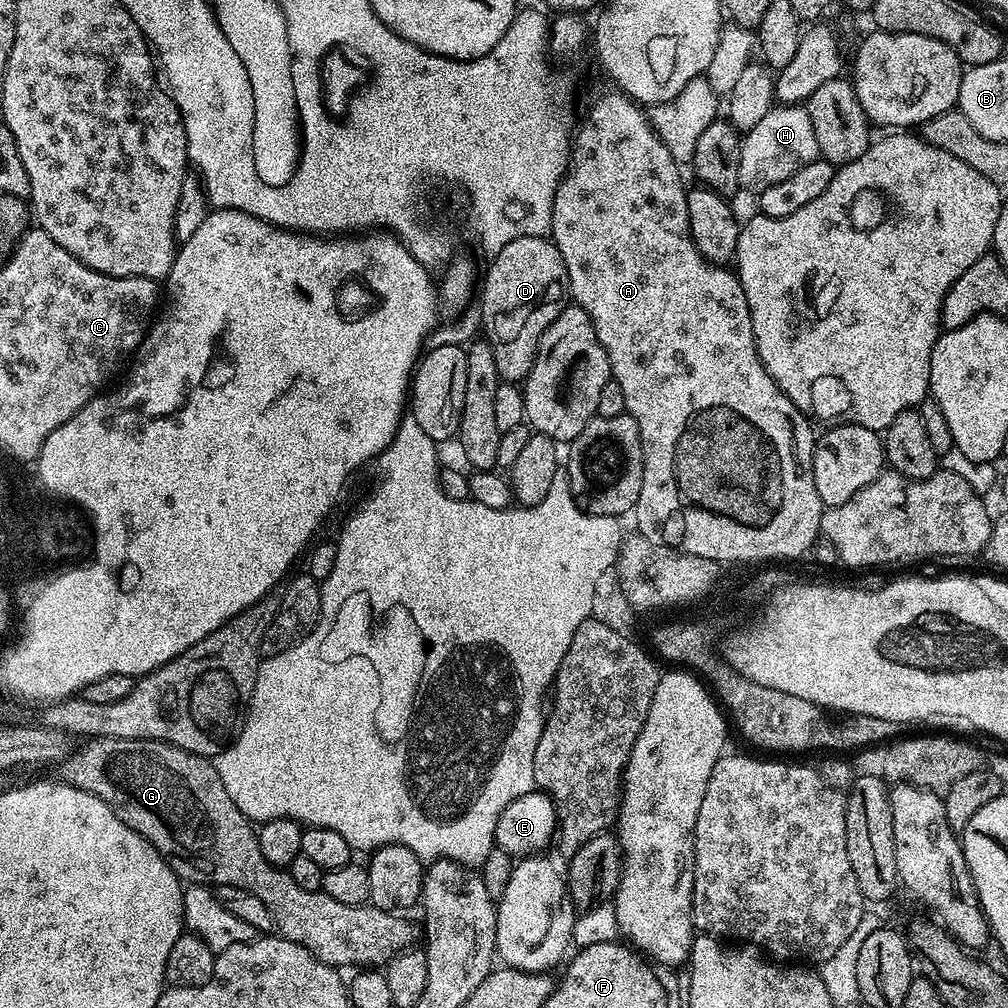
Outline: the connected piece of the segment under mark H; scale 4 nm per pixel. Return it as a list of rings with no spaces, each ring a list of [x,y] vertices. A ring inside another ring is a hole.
[[[774,106],[749,132],[743,133],[740,141],[740,161],[738,178],[740,188],[760,193],[782,178],[790,178],[794,170],[802,170],[820,156],[818,138],[814,138],[814,122],[804,106]]]

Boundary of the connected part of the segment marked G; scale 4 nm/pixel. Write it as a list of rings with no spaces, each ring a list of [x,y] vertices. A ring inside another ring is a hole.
[[[92,738],[75,749],[69,755],[68,759],[59,765],[59,779],[65,784],[71,784],[73,788],[94,794],[98,798],[102,798],[102,802],[106,802],[106,806],[110,806],[110,810],[114,810],[114,814],[122,822],[126,822],[126,826],[130,826],[130,830],[137,832],[140,837],[150,846],[154,846],[154,850],[158,850],[160,855],[169,861],[177,862],[181,860],[184,868],[188,872],[196,875],[195,883],[200,886],[238,886],[242,890],[246,890],[250,894],[254,894],[266,906],[266,910],[270,910],[272,922],[275,931],[283,936],[285,940],[294,942],[298,946],[302,946],[306,950],[310,950],[310,954],[314,954],[314,958],[318,958],[324,964],[331,964],[337,969],[344,970],[347,964],[360,964],[356,966],[384,966],[392,957],[400,952],[409,951],[413,947],[412,944],[416,940],[416,932],[418,936],[418,928],[411,924],[408,920],[403,920],[403,915],[393,914],[391,912],[383,912],[380,908],[371,906],[346,906],[342,902],[334,902],[334,898],[327,896],[324,891],[311,892],[310,890],[302,890],[302,886],[294,886],[294,878],[290,878],[290,874],[282,868],[276,868],[270,862],[266,862],[266,858],[262,858],[262,846],[260,845],[260,837],[257,829],[250,823],[248,817],[242,814],[242,810],[238,810],[238,806],[234,806],[234,802],[230,798],[230,794],[226,794],[226,786],[222,786],[222,780],[218,778],[216,773],[216,765],[211,759],[203,756],[195,756],[186,750],[176,748],[173,744],[163,744],[155,738],[145,738],[142,740],[119,740],[118,738]]]

